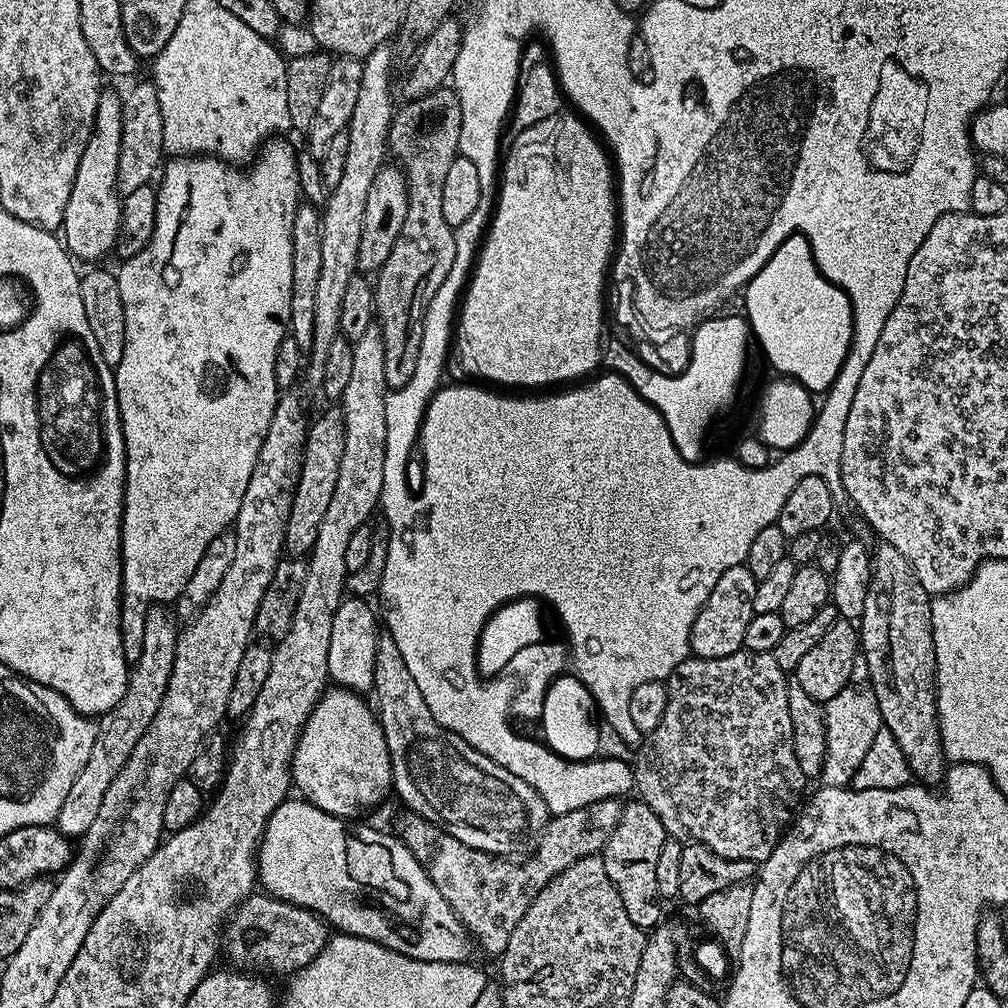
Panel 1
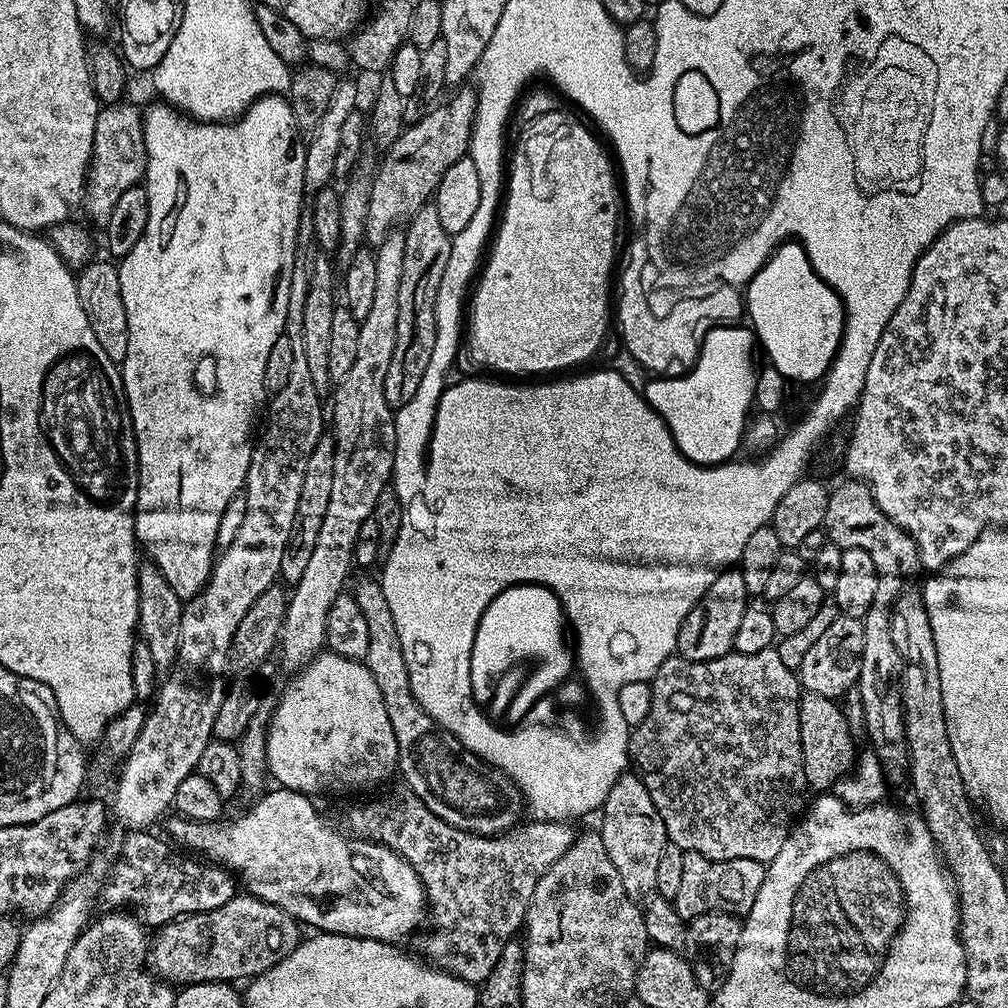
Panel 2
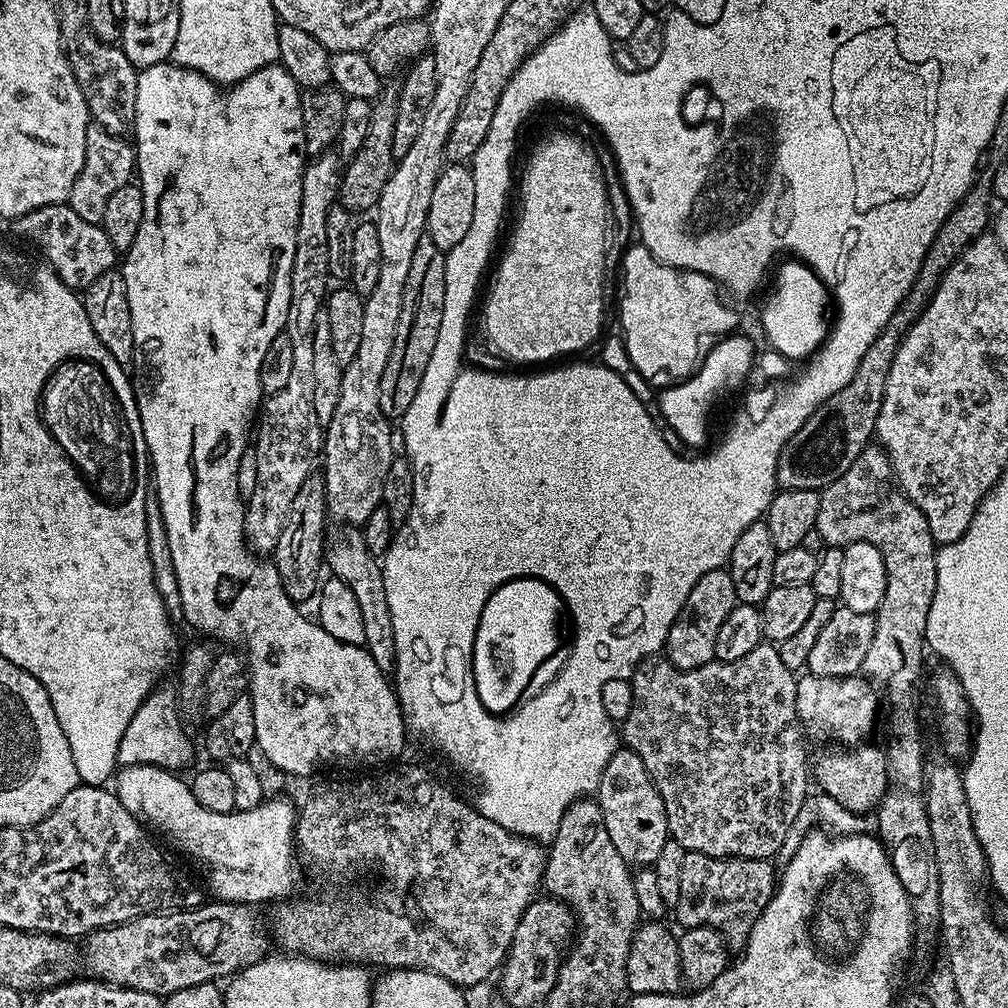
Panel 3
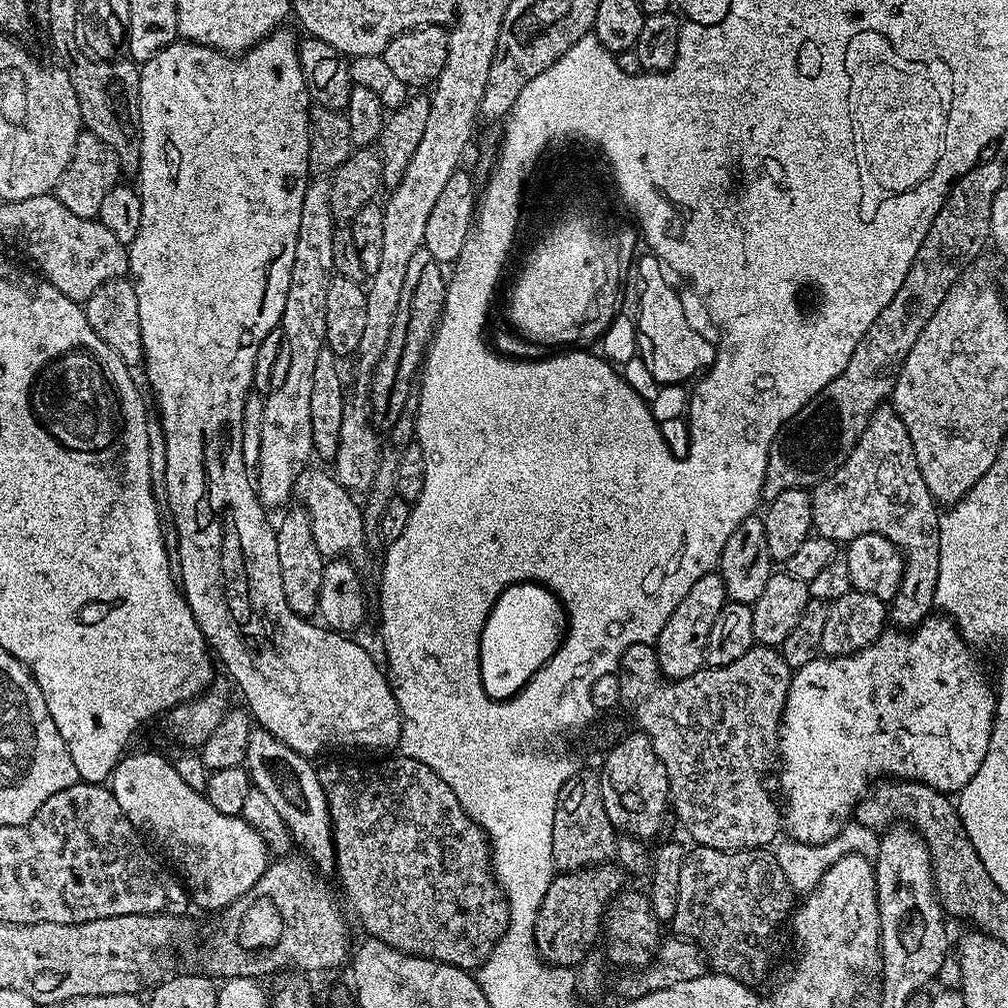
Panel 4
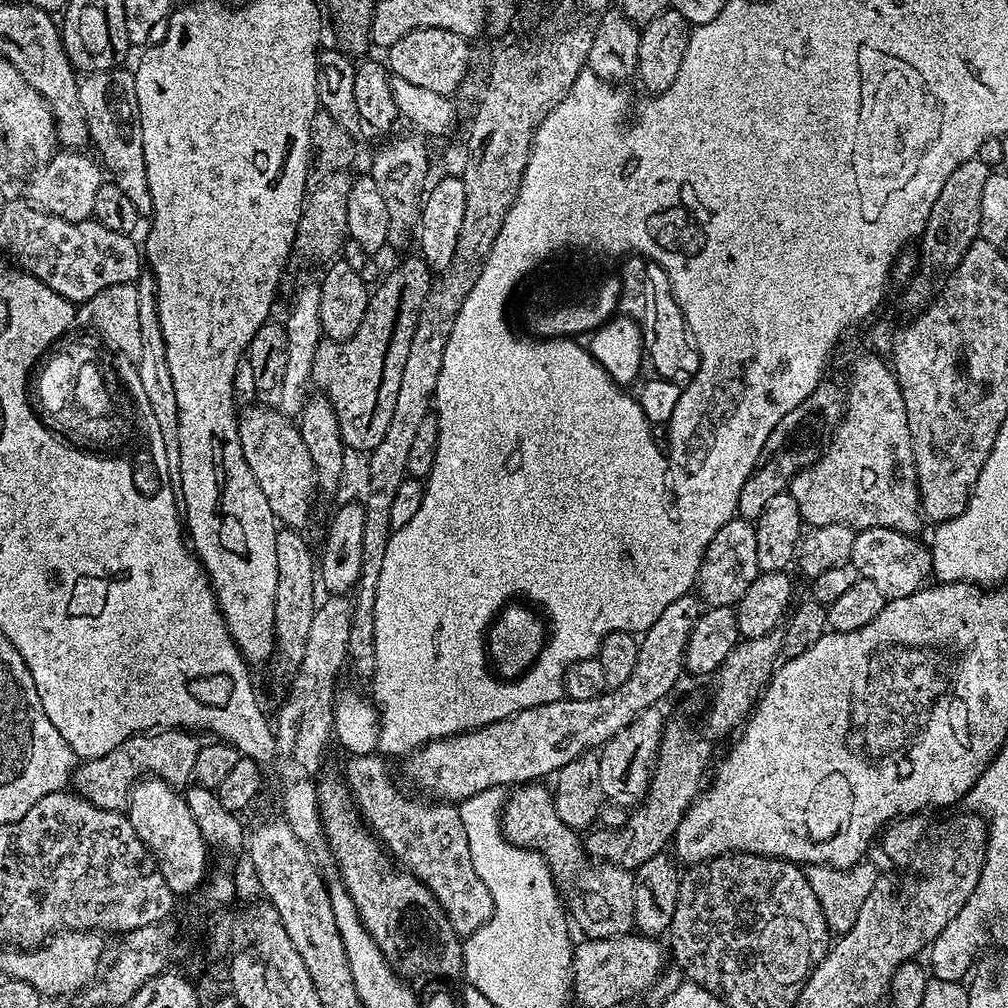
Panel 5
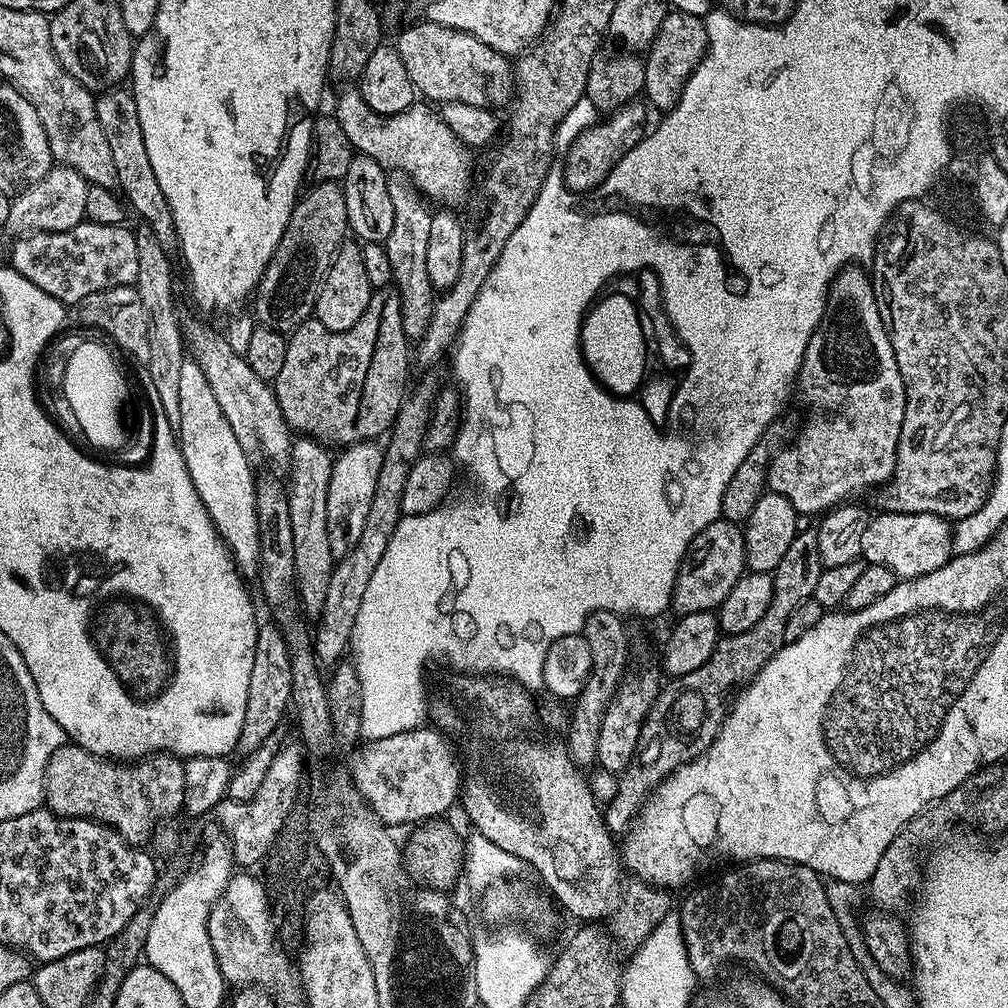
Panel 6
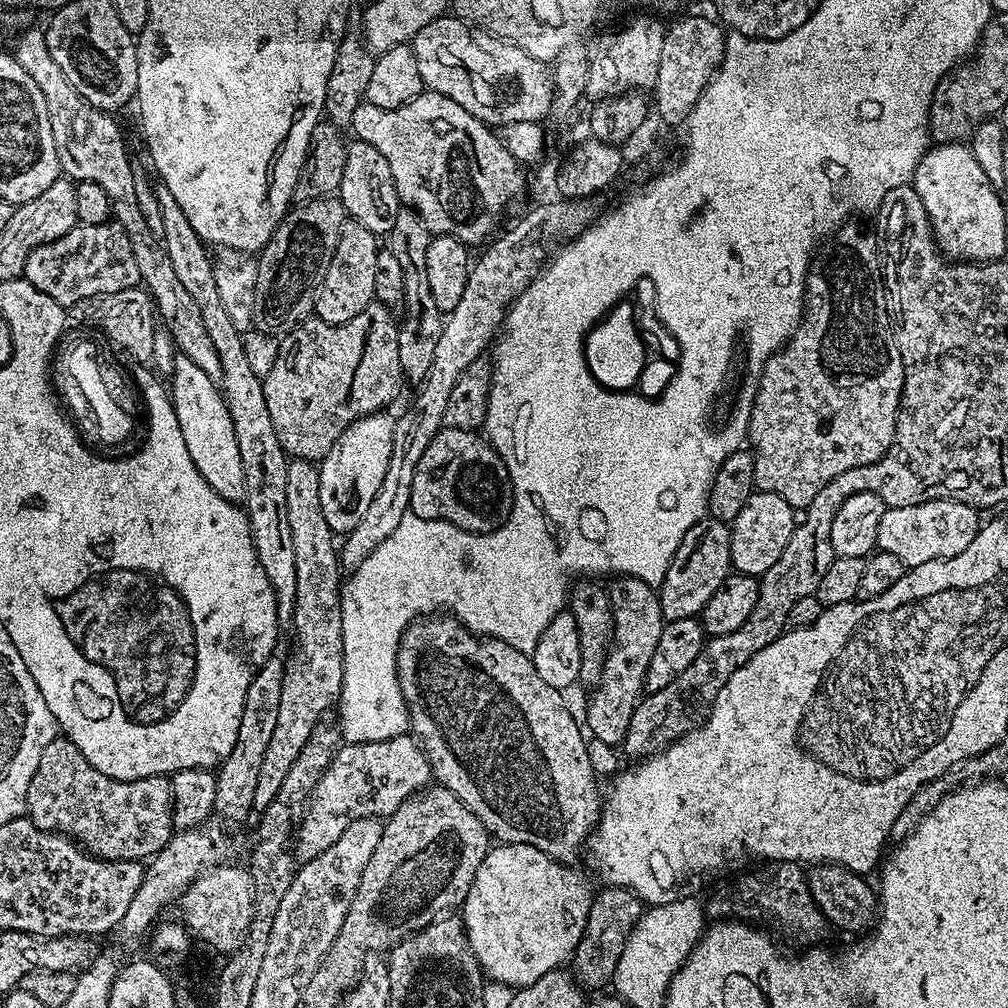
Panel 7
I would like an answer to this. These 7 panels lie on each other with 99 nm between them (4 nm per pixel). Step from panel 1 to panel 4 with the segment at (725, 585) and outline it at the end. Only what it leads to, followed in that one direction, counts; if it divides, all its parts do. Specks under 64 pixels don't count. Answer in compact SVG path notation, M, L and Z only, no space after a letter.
M719 571L707 572L694 586L690 586L690 594L678 602L674 614L670 614L666 626L662 626L662 634L658 634L655 642L656 657L661 676L668 680L690 678L705 667L704 651L706 638L710 638L710 629L720 613L726 608L726 593Z

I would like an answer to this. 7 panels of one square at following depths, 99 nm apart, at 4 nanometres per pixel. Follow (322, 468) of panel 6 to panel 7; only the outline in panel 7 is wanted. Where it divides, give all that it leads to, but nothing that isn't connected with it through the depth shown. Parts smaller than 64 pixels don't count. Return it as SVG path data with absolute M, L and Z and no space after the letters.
M289 459L286 470L286 514L294 534L294 570L298 574L296 605L292 611L291 627L296 628L296 649L284 665L282 699L278 705L278 722L262 770L258 770L258 786L254 789L253 809L262 810L274 802L282 781L294 766L294 758L306 746L310 732L317 722L337 707L340 691L344 689L344 643L342 642L342 565L334 533L322 514L320 470L313 461Z

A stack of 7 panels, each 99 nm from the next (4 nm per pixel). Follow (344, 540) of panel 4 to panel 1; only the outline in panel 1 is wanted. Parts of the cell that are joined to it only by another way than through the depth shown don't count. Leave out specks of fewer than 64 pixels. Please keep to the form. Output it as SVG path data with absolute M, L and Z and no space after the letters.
M387 630L380 632L374 652L374 682L370 692L376 695L374 711L380 717L380 725L386 734L386 746L390 750L392 787L395 795L400 795L407 811L437 824L446 834L458 838L458 842L474 850L489 852L492 856L516 858L535 849L538 837L550 819L546 802L538 790L522 782L518 774L510 774L510 770L474 750L474 746L436 721L434 714L430 714L430 706L426 706L426 698L422 698L422 690L418 690L414 682L414 674L410 674L406 666L406 658L402 658L402 650L398 650L398 642L394 642L391 632Z

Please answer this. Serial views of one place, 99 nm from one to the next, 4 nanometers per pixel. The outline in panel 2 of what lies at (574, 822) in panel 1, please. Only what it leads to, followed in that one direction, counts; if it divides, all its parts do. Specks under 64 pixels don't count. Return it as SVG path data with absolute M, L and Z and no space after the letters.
M401 790L393 796L380 796L377 800L372 800L369 804L360 804L357 808L352 808L348 812L348 824L351 835L362 839L372 840L376 844L386 846L390 850L394 850L408 865L417 872L421 882L424 883L424 894L426 897L427 907L430 909L430 927L423 933L424 936L424 956L431 967L440 969L441 972L449 977L457 976L460 980L465 980L468 984L483 985L486 978L490 978L490 970L494 970L494 966L498 962L498 958L502 958L502 950L510 941L521 931L524 916L528 912L530 902L534 898L534 886L538 886L538 882L542 878L542 874L546 874L546 870L550 870L550 866L554 866L554 862L558 858L562 858L562 854L566 854L566 850L570 850L570 846L575 842L577 833L572 832L573 825L562 820L537 820L533 819L532 824L524 822L515 830L510 832L501 832L498 836L479 836L473 832L467 832L461 828L450 826L450 822L446 822L442 818L438 818L438 814L434 814L434 810L430 810L426 806L426 802L422 802L414 793Z

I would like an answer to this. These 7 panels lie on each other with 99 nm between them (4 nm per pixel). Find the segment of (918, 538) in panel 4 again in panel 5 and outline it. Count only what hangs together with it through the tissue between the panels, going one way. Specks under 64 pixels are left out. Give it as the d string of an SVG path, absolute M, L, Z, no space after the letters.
M871 355L860 356L853 362L852 377L849 378L848 384L846 383L844 418L840 421L839 426L836 427L836 431L832 433L824 453L812 463L812 467L802 468L797 476L792 477L790 491L794 502L798 502L801 521L812 528L826 526L827 524L851 524L857 530L861 528L889 528L890 530L916 534L919 533L918 530L920 528L920 520L922 521L922 513L920 510L920 491L918 490L918 482L916 481L916 463L914 462L914 454L912 453L910 426L906 418L906 402L902 398L902 390L896 381L895 372L892 371L891 367L885 361L884 364L880 361L883 359L879 355Z

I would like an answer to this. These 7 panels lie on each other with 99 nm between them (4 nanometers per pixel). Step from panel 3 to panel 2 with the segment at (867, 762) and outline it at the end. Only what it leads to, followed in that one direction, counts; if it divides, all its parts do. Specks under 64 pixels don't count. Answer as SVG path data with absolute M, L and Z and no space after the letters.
M803 693L799 706L799 738L802 740L805 785L816 792L829 791L841 776L853 771L858 747L852 741L853 729L844 716L841 705L831 697Z

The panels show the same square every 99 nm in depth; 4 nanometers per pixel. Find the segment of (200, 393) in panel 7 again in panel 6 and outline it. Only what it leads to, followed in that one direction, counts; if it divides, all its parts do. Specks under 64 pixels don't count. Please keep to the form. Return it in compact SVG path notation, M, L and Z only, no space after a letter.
M205 391L203 395L197 400L191 400L188 394L182 396L178 443L184 455L190 478L214 522L214 526L220 532L225 544L228 545L232 559L245 573L255 573L260 563L260 522L256 509L257 477L252 476L252 468L248 465L251 464L250 457L244 453L242 446L238 446L238 438L234 438L234 430L230 430L230 422L226 422L226 414L222 414L222 406L218 406L212 392Z

